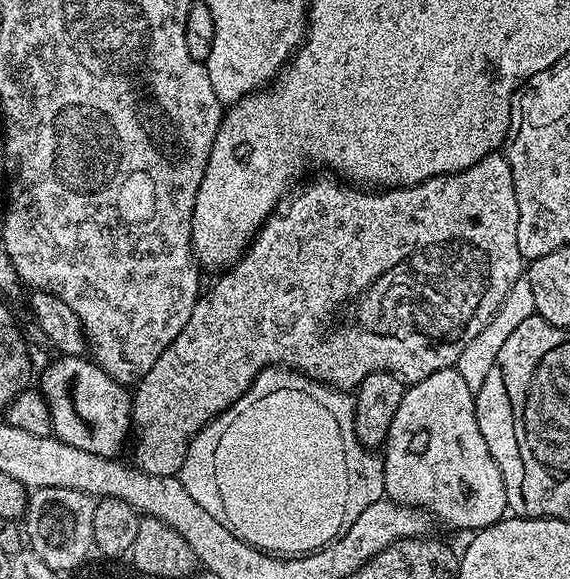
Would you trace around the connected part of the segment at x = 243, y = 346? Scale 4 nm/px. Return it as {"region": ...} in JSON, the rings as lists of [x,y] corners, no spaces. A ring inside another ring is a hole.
{"region":[[[492,153],[477,161],[477,165],[469,165],[469,169],[452,175],[438,175],[412,187],[360,189],[335,177],[327,178],[331,179],[315,179],[305,184],[295,196],[292,194],[286,201],[280,202],[243,256],[224,270],[220,274],[223,276],[208,291],[206,288],[200,294],[193,305],[193,313],[189,313],[189,321],[185,321],[185,329],[181,329],[181,333],[173,337],[169,349],[157,357],[153,369],[149,369],[149,373],[134,384],[131,401],[133,443],[135,439],[133,463],[140,471],[161,477],[178,476],[191,438],[210,419],[215,419],[229,409],[229,405],[237,402],[267,367],[290,367],[318,383],[326,383],[328,387],[348,393],[354,392],[361,381],[369,377],[369,373],[388,371],[410,385],[429,377],[429,373],[455,367],[461,357],[461,349],[465,349],[465,345],[469,345],[469,341],[473,341],[473,337],[489,325],[511,286],[524,274],[525,260],[521,249],[517,249],[517,193],[513,189],[513,169],[509,169],[506,154]]]}

